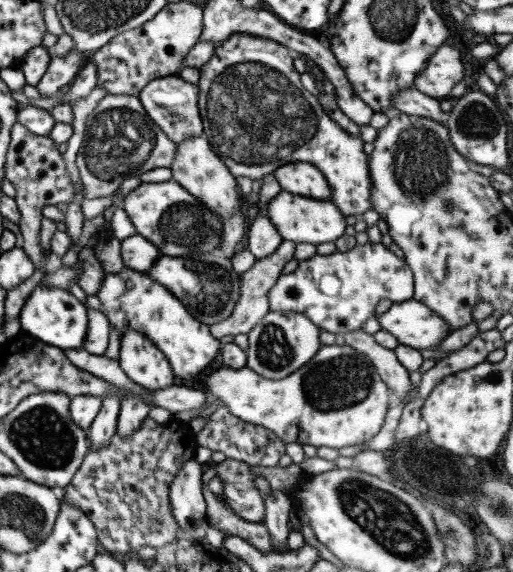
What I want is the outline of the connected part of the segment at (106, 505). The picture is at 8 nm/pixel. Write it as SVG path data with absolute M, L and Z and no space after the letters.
M145 417L139 429L133 431L133 435L120 439L121 437L117 437L115 433L109 438L109 444L103 450L88 449L81 465L69 483L58 491L58 496L85 512L87 518L95 526L99 550L111 553L111 555L114 553L123 555L131 549L139 549L141 545L149 545L156 549L181 536L182 530L171 515L168 493L169 484L181 466L188 460L194 460L197 444L189 423L181 420L157 423Z

